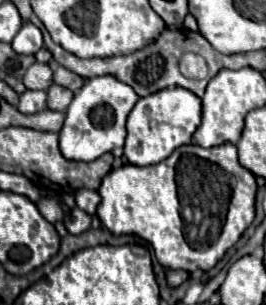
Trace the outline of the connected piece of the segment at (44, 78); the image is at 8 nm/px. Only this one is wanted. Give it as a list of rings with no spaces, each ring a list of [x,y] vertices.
[[[35,62],[23,76],[23,82],[31,90],[47,90],[53,84],[53,70],[49,64]]]

